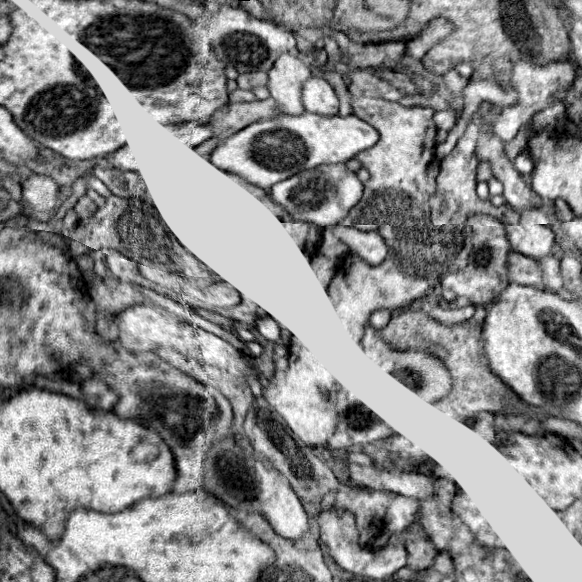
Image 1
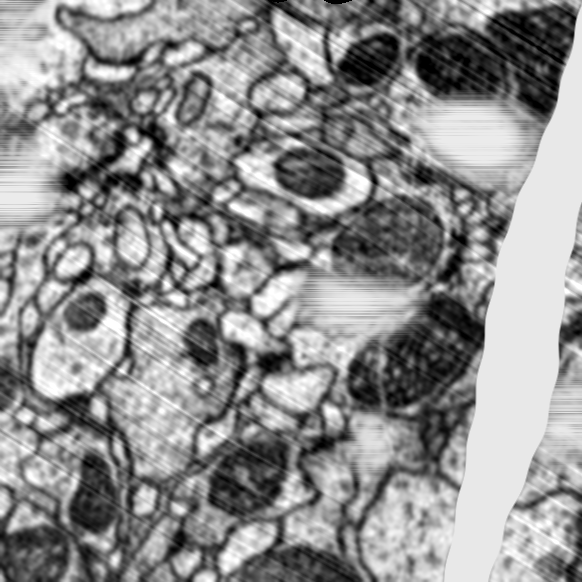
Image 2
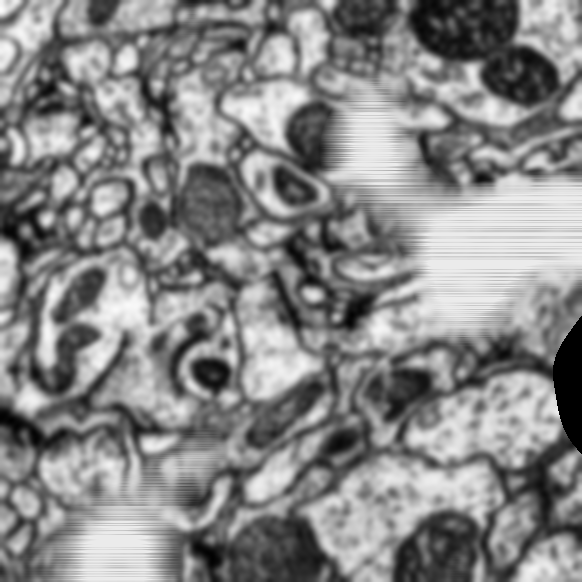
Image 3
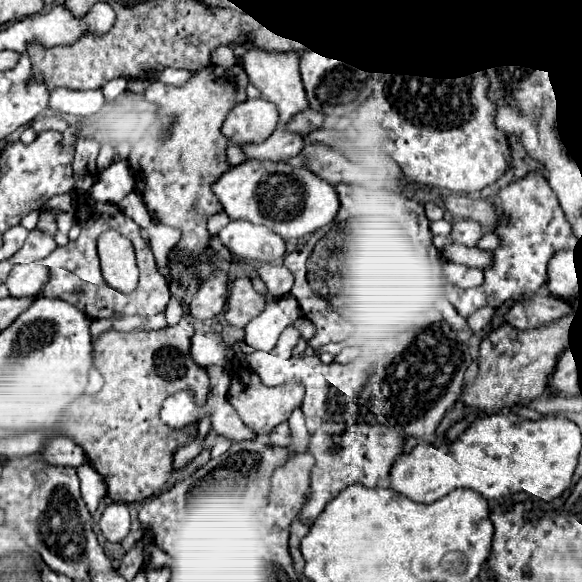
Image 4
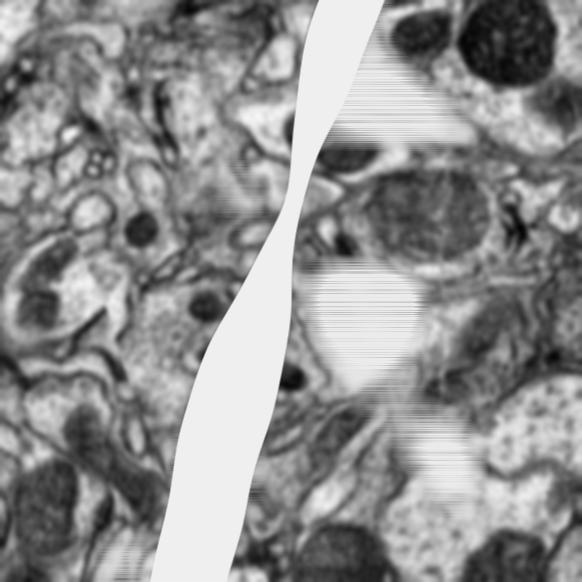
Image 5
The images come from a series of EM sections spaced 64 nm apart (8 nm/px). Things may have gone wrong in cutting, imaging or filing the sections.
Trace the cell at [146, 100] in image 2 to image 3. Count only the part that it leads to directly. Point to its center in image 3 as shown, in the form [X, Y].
[181, 50]

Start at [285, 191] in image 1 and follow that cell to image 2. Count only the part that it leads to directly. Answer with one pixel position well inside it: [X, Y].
[254, 207]

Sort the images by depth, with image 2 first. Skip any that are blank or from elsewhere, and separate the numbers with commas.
2, 4, 5, 3, 1

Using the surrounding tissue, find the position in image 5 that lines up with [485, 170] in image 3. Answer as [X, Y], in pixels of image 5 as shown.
[512, 205]

